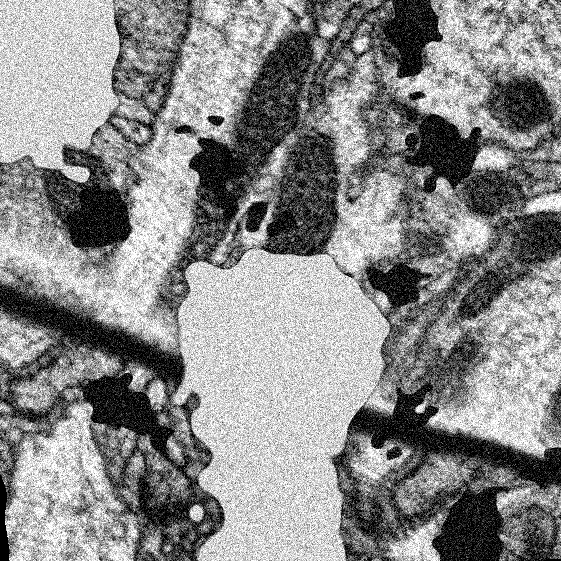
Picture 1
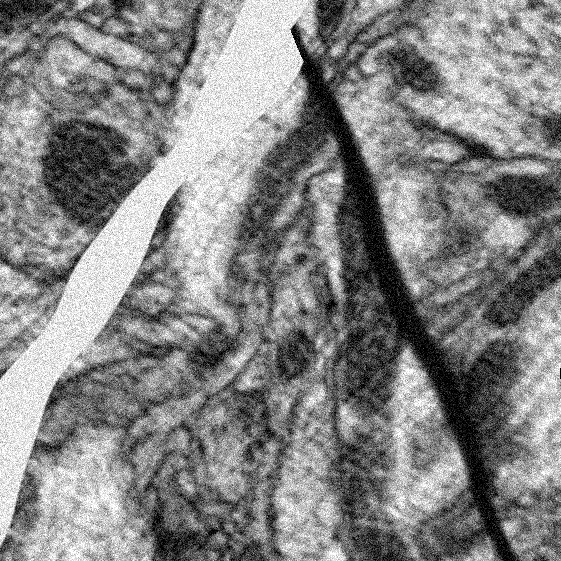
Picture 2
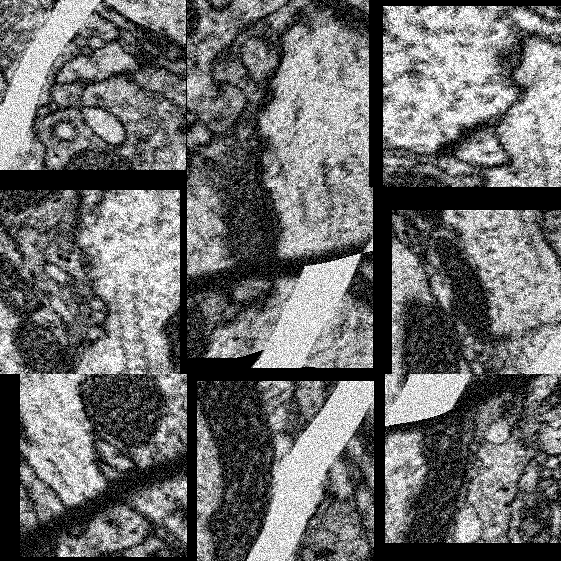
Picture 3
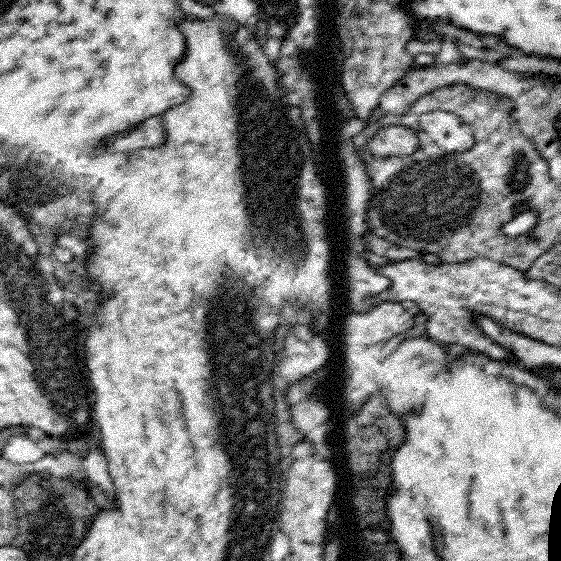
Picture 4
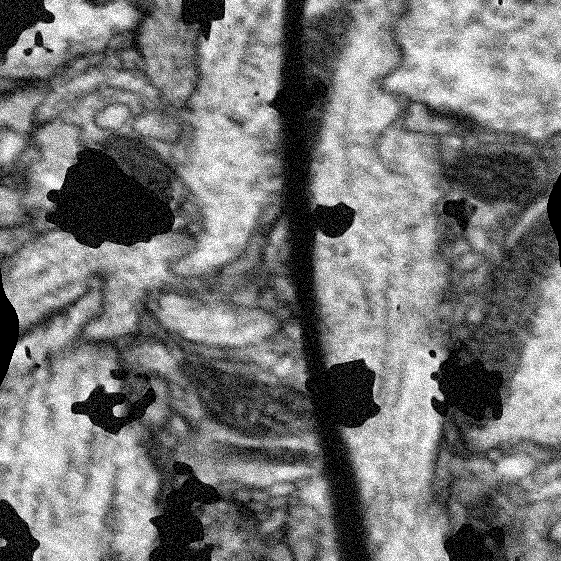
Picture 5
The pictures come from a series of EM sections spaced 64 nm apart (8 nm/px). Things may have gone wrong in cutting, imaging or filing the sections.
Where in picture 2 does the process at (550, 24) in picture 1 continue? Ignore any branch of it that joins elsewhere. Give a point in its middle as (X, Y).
(504, 64)

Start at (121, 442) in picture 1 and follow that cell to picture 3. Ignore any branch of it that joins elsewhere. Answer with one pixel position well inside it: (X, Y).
(260, 59)

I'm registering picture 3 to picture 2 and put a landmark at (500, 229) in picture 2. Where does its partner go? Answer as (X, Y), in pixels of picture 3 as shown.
(41, 225)

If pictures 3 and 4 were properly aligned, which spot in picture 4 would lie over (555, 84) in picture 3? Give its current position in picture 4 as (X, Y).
(229, 76)

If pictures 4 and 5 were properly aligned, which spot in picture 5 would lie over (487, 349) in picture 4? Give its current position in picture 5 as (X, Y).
(74, 346)

